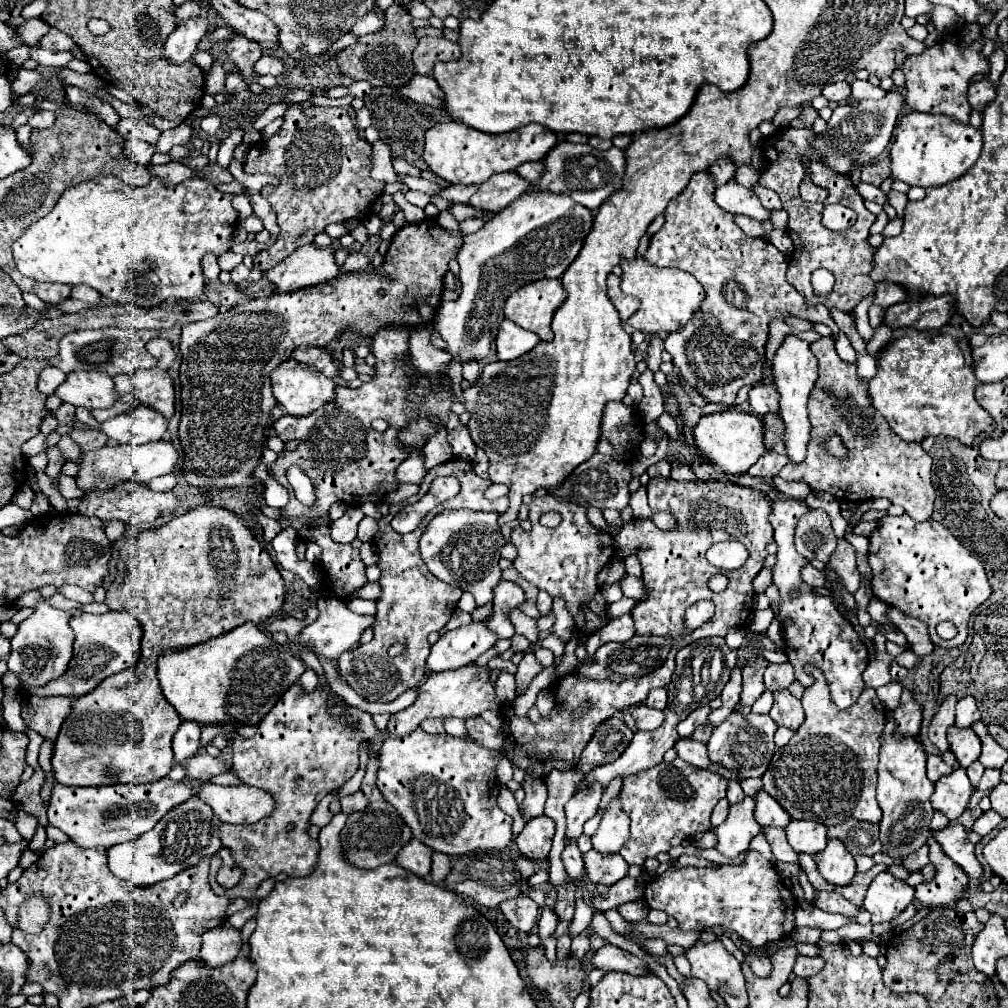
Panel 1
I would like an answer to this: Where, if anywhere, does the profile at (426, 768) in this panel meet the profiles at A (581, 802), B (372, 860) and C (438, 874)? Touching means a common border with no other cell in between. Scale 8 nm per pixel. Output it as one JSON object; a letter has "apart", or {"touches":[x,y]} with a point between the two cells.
{"A":"apart","B":{"touches":[389,802]},"C":{"touches":[444,854]}}

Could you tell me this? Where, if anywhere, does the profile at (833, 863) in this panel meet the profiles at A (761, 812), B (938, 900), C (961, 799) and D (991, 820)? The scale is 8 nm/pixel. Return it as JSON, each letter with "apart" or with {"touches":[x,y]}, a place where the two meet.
{"A":"apart","B":"apart","C":"apart","D":"apart"}

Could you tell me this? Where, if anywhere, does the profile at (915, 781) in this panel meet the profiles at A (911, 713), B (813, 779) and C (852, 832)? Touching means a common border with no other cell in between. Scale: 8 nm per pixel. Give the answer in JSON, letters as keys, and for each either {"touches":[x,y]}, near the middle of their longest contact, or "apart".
{"A":{"touches":[901,737]},"B":{"touches":[877,772]},"C":{"touches":[879,837]}}

